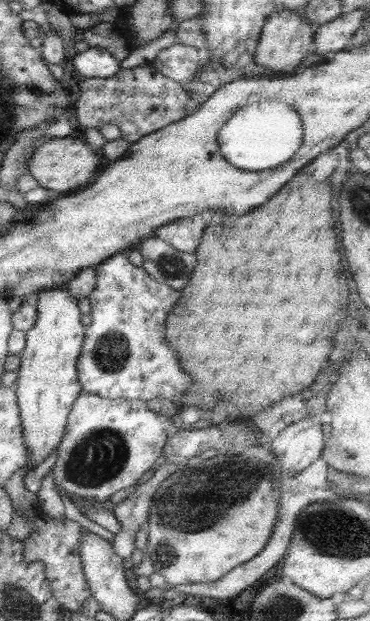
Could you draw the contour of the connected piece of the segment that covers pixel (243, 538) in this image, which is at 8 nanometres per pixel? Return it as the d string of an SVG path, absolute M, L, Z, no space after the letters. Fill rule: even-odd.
M224 453L205 460L199 456L191 459L188 465L170 473L153 495L145 526L148 533L145 554L154 563L154 572L162 575L172 587L205 584L221 579L267 547L277 524L280 496L281 493L274 490L272 470L265 459Z

